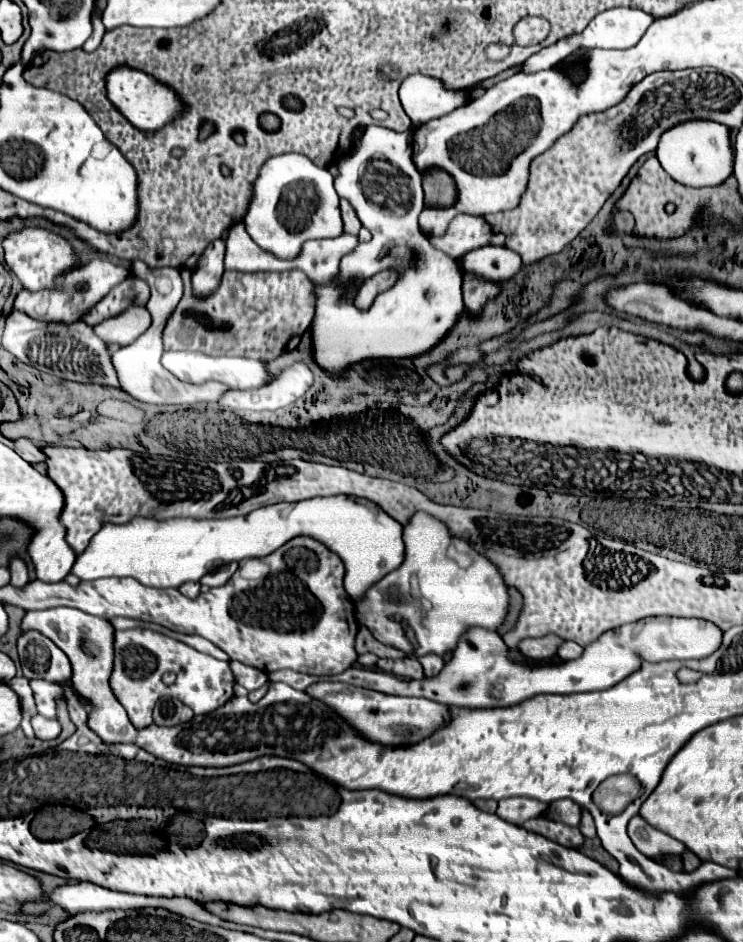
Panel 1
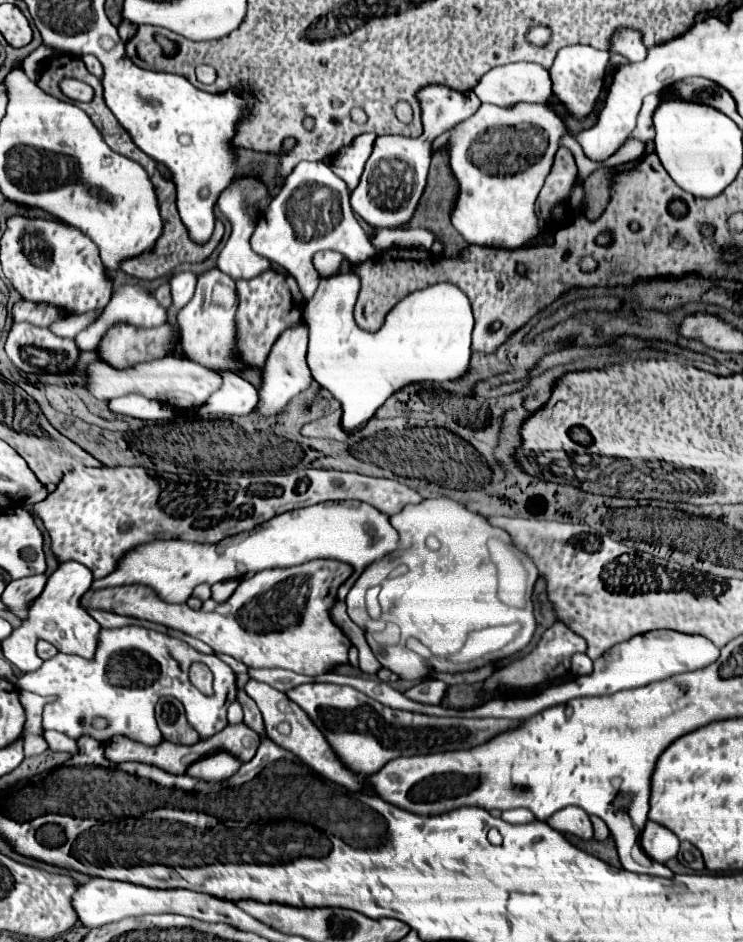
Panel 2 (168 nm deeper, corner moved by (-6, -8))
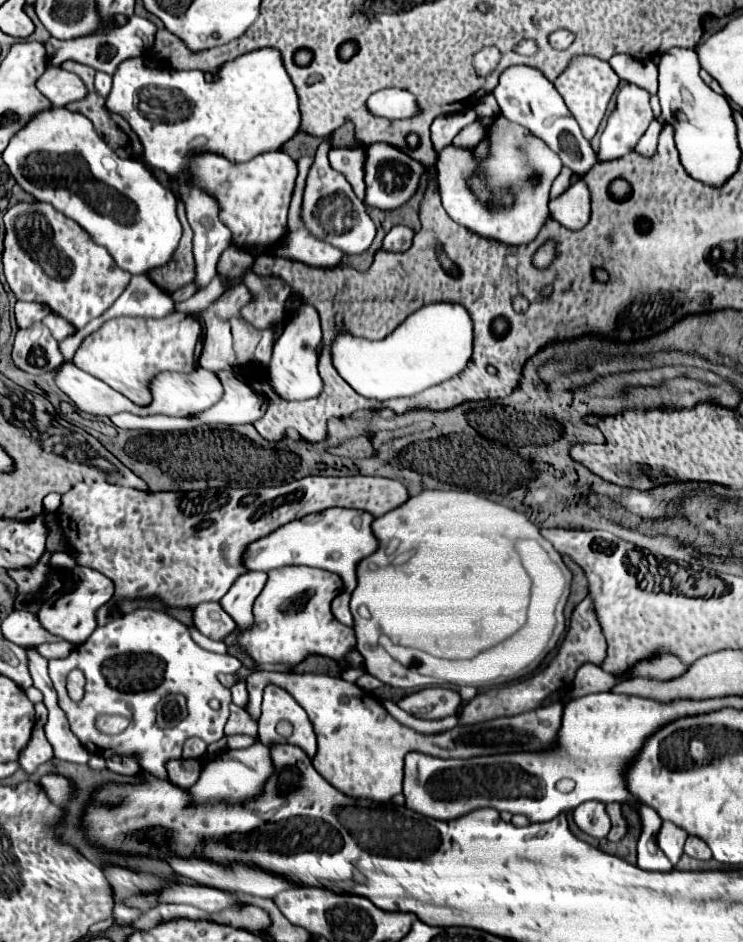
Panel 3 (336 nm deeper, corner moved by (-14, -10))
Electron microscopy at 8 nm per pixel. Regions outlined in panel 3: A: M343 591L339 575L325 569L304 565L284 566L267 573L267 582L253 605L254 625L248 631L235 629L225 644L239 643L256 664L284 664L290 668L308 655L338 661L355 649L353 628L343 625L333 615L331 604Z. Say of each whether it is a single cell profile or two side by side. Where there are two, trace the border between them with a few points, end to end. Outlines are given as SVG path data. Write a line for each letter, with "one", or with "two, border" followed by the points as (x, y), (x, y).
A: one

